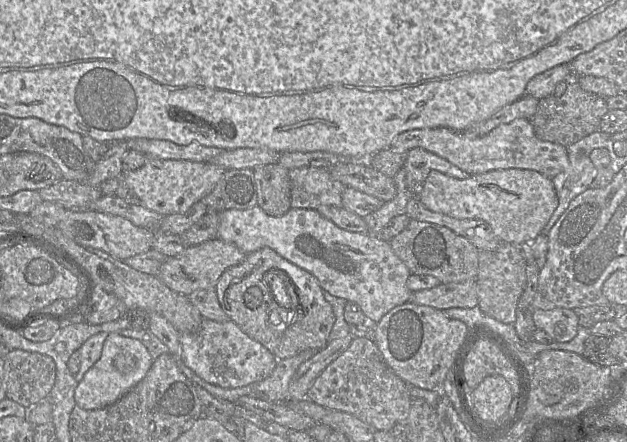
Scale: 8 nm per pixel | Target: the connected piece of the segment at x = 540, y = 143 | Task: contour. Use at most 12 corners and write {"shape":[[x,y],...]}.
{"shape":[[527,118],[468,137],[445,127],[400,133],[470,175],[518,168],[552,179],[567,147],[539,139]]}

